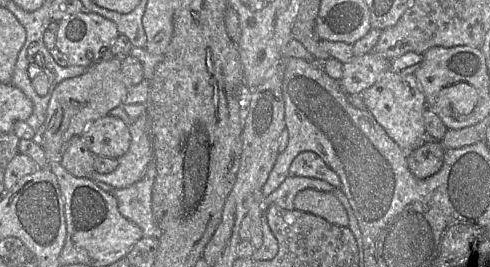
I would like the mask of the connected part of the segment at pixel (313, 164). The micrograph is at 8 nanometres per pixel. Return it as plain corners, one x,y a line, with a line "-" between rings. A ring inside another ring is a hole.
312,151
300,152
292,161
289,176
303,176
318,178
328,182
334,187
340,187
340,178
319,155

